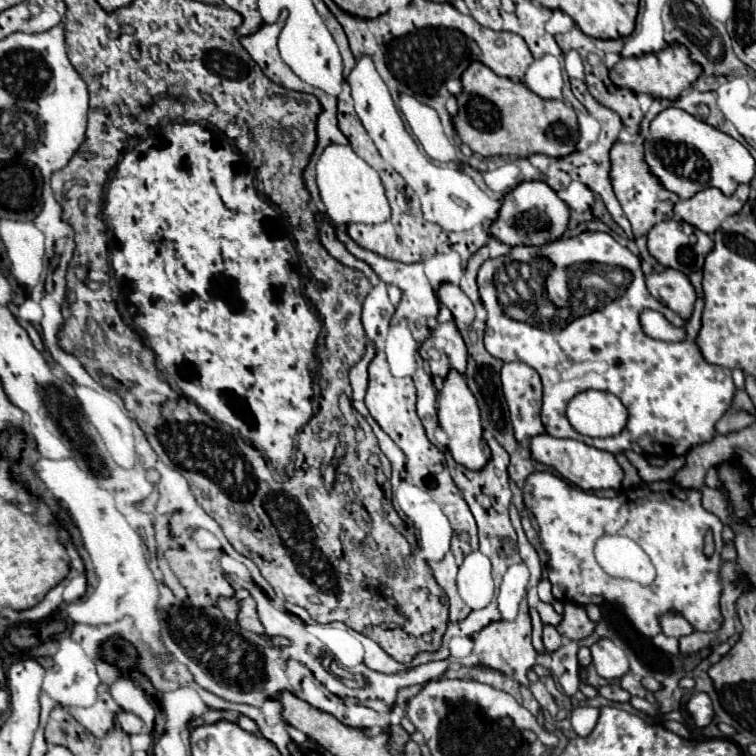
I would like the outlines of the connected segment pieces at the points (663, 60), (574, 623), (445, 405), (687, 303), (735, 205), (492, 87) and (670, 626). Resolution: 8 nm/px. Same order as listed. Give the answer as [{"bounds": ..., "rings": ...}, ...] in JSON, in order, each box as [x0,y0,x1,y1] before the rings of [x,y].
[{"bounds":[610,44,702,100],"rings":[[[670,44],[660,52],[650,52],[642,56],[632,56],[632,58],[622,58],[612,70],[610,70],[610,80],[620,86],[628,88],[632,92],[646,92],[654,98],[670,98],[676,100],[684,88],[688,88],[698,76],[702,74],[702,66],[692,60],[690,50],[684,44]]]},{"bounds":[556,602,596,640],"rings":[[[566,602],[564,604],[564,622],[556,626],[560,634],[564,634],[570,640],[582,640],[588,634],[592,634],[596,628],[596,622],[592,622],[586,614],[586,610],[580,604]]]},{"bounds":[438,368,490,468],"rings":[[[454,368],[448,370],[448,376],[444,378],[442,390],[438,392],[438,420],[442,430],[448,434],[448,450],[452,452],[454,460],[464,464],[466,468],[482,468],[488,462],[490,448],[486,440],[482,438],[482,420],[480,420],[480,408],[474,398],[474,394],[468,390],[462,374]]]},{"bounds":[646,266,696,318],"rings":[[[658,266],[652,270],[652,274],[646,276],[646,286],[656,300],[666,304],[680,316],[688,318],[692,314],[696,292],[688,276],[680,270]]]},{"bounds":[674,184,750,234],"rings":[[[740,184],[732,196],[722,194],[718,188],[706,188],[692,198],[678,200],[674,206],[674,218],[680,218],[702,232],[714,234],[726,216],[740,212],[750,194],[748,184]]]},{"bounds":[452,62,578,156],"rings":[[[472,62],[462,78],[462,92],[456,96],[458,112],[452,116],[458,138],[480,156],[566,156],[578,142],[578,122],[574,108],[564,100],[544,100],[522,82],[512,82],[494,74],[488,66]]]},{"bounds":[660,610,694,638],"rings":[[[674,610],[660,616],[660,628],[666,636],[674,636],[674,638],[694,632],[694,626],[680,612],[674,612]]]}]

